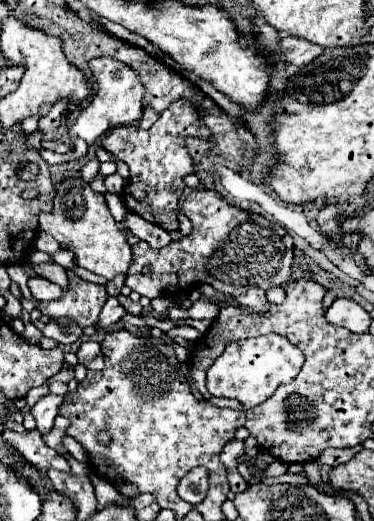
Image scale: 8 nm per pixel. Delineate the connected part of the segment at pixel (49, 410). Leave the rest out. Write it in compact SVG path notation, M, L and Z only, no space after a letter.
M48 394L48 396L40 398L40 400L32 406L30 412L32 412L34 420L36 420L36 430L38 430L42 436L46 436L46 434L52 430L54 418L58 416L58 408L60 408L62 402L64 402L62 396L52 396L52 394Z

